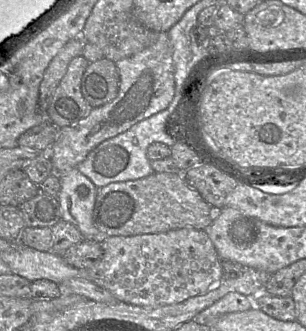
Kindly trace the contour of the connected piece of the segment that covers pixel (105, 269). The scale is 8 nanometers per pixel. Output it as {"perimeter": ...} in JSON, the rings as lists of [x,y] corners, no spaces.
{"perimeter":[[[181,228],[163,233],[133,236],[103,236],[98,241],[103,255],[96,265],[88,268],[88,280],[108,290],[118,301],[143,306],[160,307],[183,302],[205,294],[222,278],[221,259],[205,230]]]}

